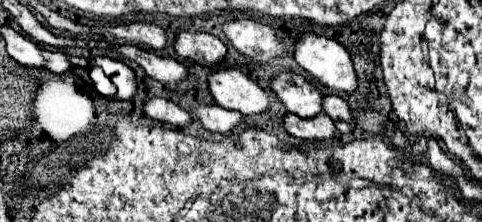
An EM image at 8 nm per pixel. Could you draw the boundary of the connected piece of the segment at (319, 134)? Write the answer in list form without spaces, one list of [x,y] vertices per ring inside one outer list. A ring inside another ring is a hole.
[[[287,113],[285,129],[287,129],[289,135],[299,137],[299,139],[325,141],[325,139],[331,139],[331,137],[337,135],[337,127],[333,125],[333,119],[327,113],[317,115],[313,119],[301,119],[295,113]]]

